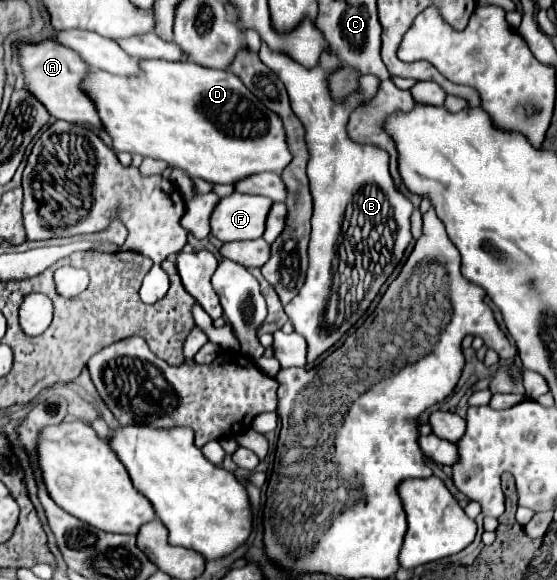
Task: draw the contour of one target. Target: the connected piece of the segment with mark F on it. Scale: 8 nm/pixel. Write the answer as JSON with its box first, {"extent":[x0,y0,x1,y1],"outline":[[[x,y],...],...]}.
{"extent":[211,192,273,242],"outline":[[[239,192],[221,198],[211,214],[211,234],[221,242],[261,238],[269,204],[273,202],[265,196]]]}

